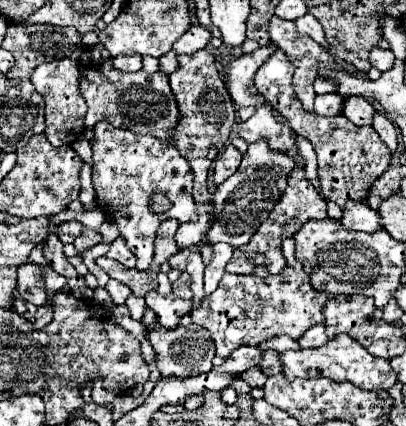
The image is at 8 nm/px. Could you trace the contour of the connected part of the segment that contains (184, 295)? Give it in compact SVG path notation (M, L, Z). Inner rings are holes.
M181 274L175 282L173 282L173 290L169 296L161 296L155 292L149 292L145 296L147 306L151 310L155 310L159 324L163 328L177 328L181 316L191 312L191 302L193 302L193 292L189 288L189 274Z

